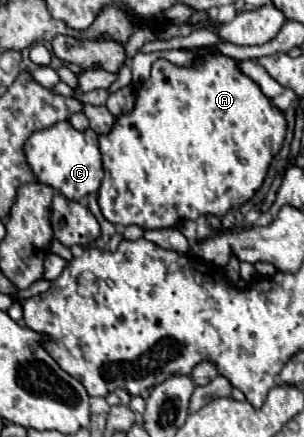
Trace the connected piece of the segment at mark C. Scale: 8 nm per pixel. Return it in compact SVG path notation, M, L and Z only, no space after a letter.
M58 122L56 126L42 132L34 132L28 138L26 156L38 182L52 186L70 200L82 200L84 196L100 188L104 172L102 172L98 136L92 130L78 132L70 126L70 122Z

